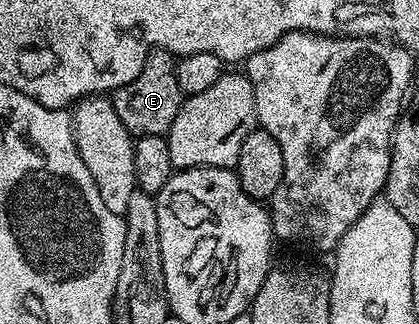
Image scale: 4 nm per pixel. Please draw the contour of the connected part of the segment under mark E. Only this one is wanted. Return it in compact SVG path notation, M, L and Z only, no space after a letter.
M152 49L143 56L140 72L134 81L117 87L110 95L114 113L118 113L118 121L133 137L141 135L167 136L172 127L174 117L178 117L182 96L178 89L176 76L176 59L171 51Z

